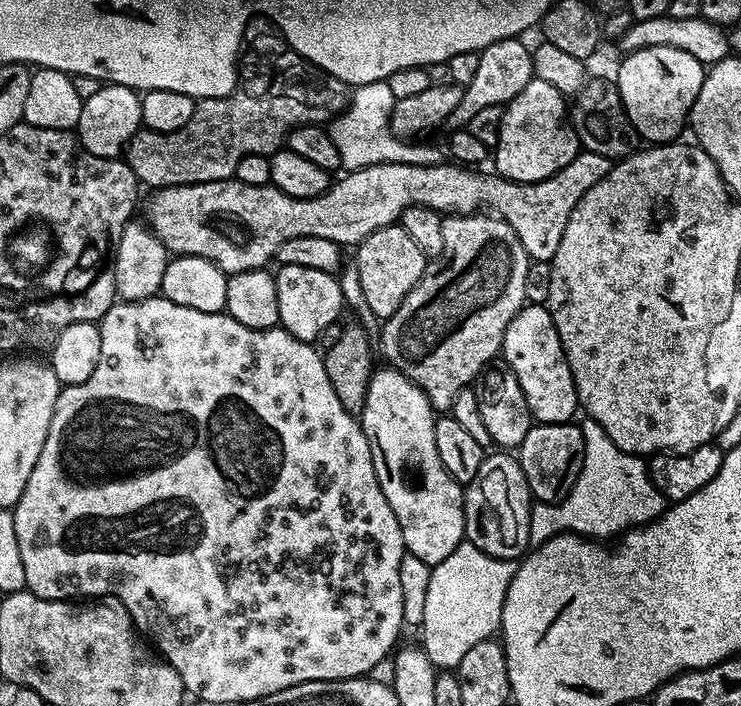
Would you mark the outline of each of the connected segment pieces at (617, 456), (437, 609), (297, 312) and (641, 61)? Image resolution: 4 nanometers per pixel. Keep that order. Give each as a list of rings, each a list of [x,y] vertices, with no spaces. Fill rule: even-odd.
[[[585,419],[582,424],[584,433],[584,457],[582,458],[581,473],[578,474],[577,481],[573,488],[566,494],[564,500],[556,503],[541,503],[538,508],[544,516],[548,516],[548,528],[534,526],[529,536],[529,541],[536,546],[543,544],[552,536],[561,534],[575,534],[585,538],[604,538],[600,536],[619,537],[628,531],[629,528],[635,528],[641,524],[649,524],[651,520],[657,520],[670,506],[667,496],[654,486],[652,475],[648,473],[648,464],[643,459],[610,442],[610,434],[598,426],[598,422]]]
[[[468,541],[431,567],[420,633],[424,652],[433,665],[442,670],[455,668],[466,651],[499,629],[506,590],[515,572],[513,561],[496,559]]]
[[[280,264],[277,269],[279,327],[299,340],[319,341],[326,326],[337,323],[346,308],[337,277],[310,266]]]
[[[670,46],[630,52],[623,59],[614,83],[641,141],[656,146],[675,141],[679,137],[676,135],[689,123],[692,104],[698,98],[698,90],[702,90],[705,65],[686,54],[686,50],[674,50]]]

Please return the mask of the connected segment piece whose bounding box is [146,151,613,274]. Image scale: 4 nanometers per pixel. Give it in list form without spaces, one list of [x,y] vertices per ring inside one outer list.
[[[581,151],[562,170],[550,178],[539,180],[537,184],[519,184],[492,176],[479,176],[479,171],[469,170],[455,162],[441,162],[432,165],[378,164],[366,169],[349,171],[340,181],[333,183],[328,191],[320,196],[294,198],[282,190],[272,187],[271,183],[262,186],[246,186],[241,180],[219,180],[205,184],[183,184],[173,188],[158,188],[148,200],[146,223],[159,240],[166,245],[169,253],[176,256],[197,256],[206,258],[223,270],[225,274],[245,272],[255,268],[264,268],[267,260],[277,255],[279,248],[290,239],[314,235],[315,238],[332,239],[334,243],[358,246],[370,234],[387,224],[397,223],[404,211],[420,205],[432,208],[441,214],[476,214],[483,204],[489,204],[491,211],[518,234],[526,250],[529,261],[544,260],[551,262],[558,250],[562,230],[570,222],[574,206],[597,184],[608,176],[613,161],[602,158],[602,154]]]

